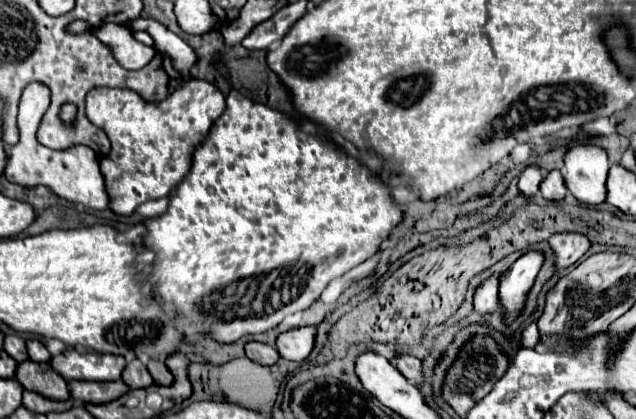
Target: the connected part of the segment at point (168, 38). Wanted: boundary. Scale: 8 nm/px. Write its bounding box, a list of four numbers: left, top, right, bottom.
[128,18,196,78]

